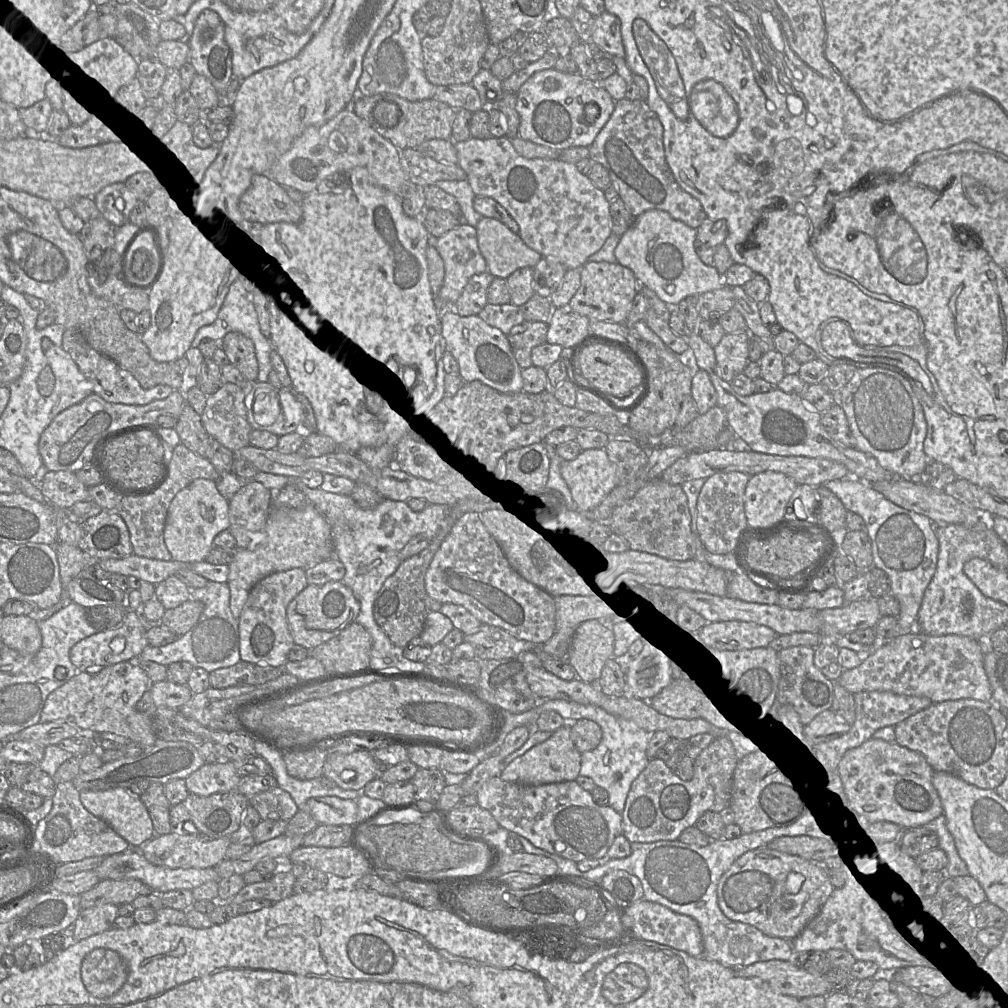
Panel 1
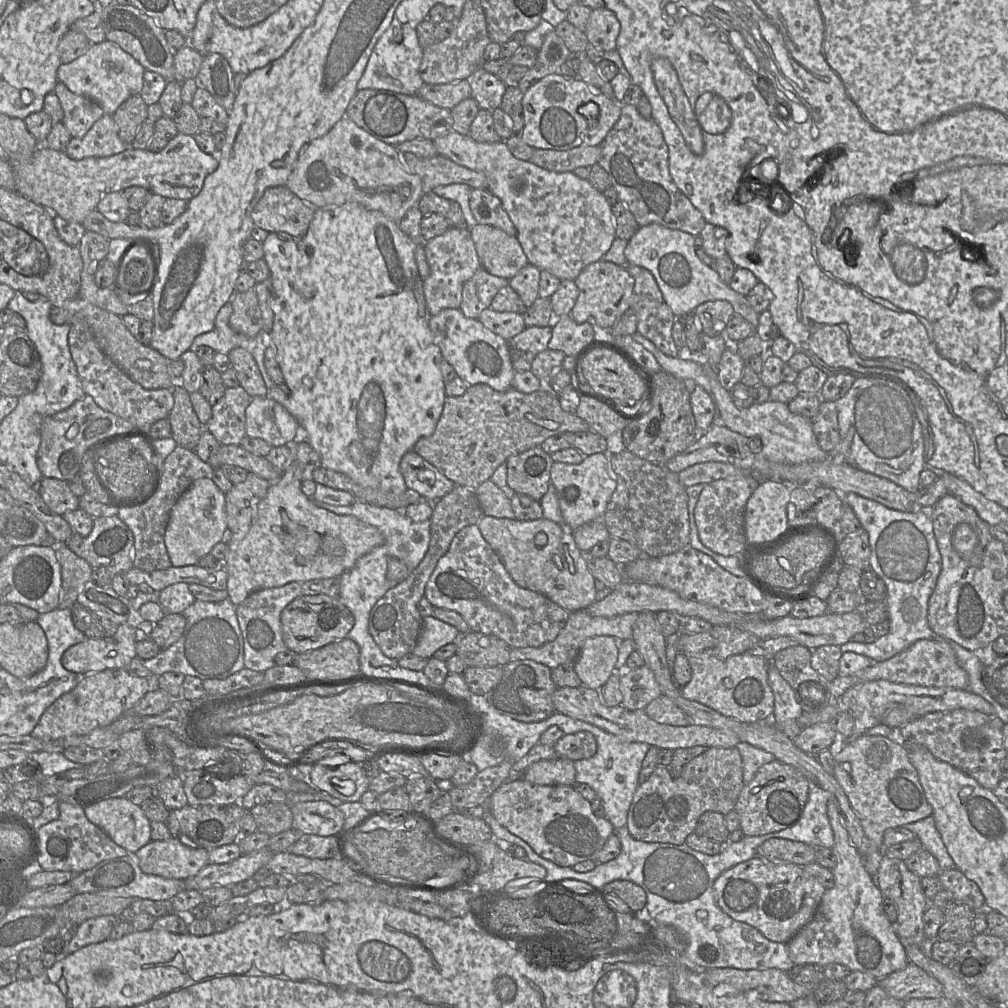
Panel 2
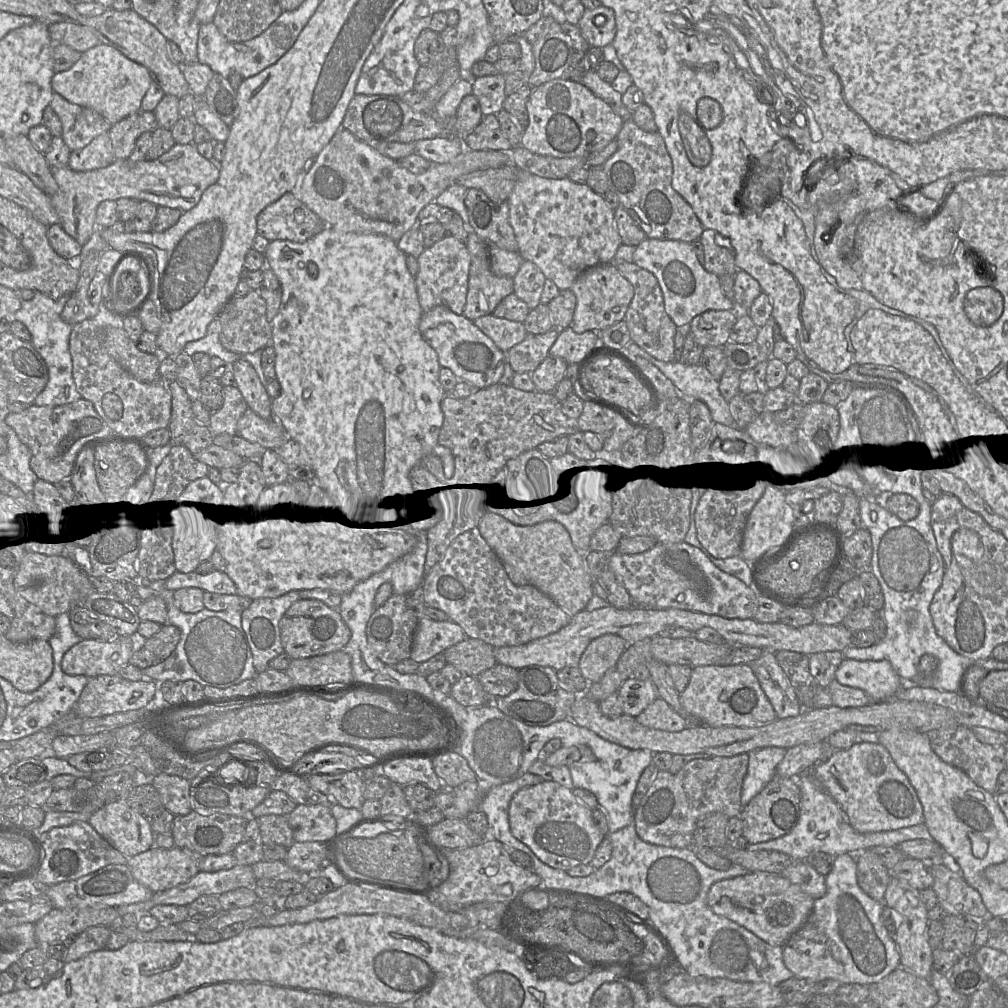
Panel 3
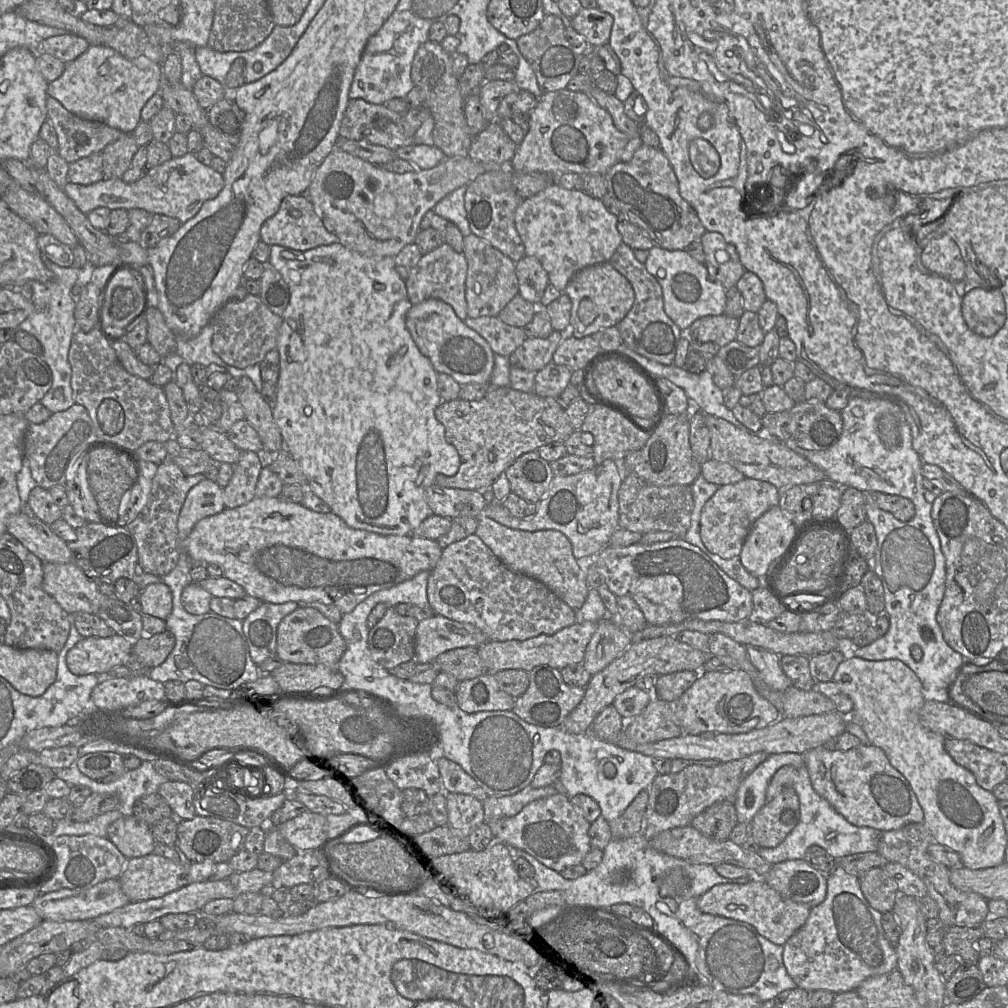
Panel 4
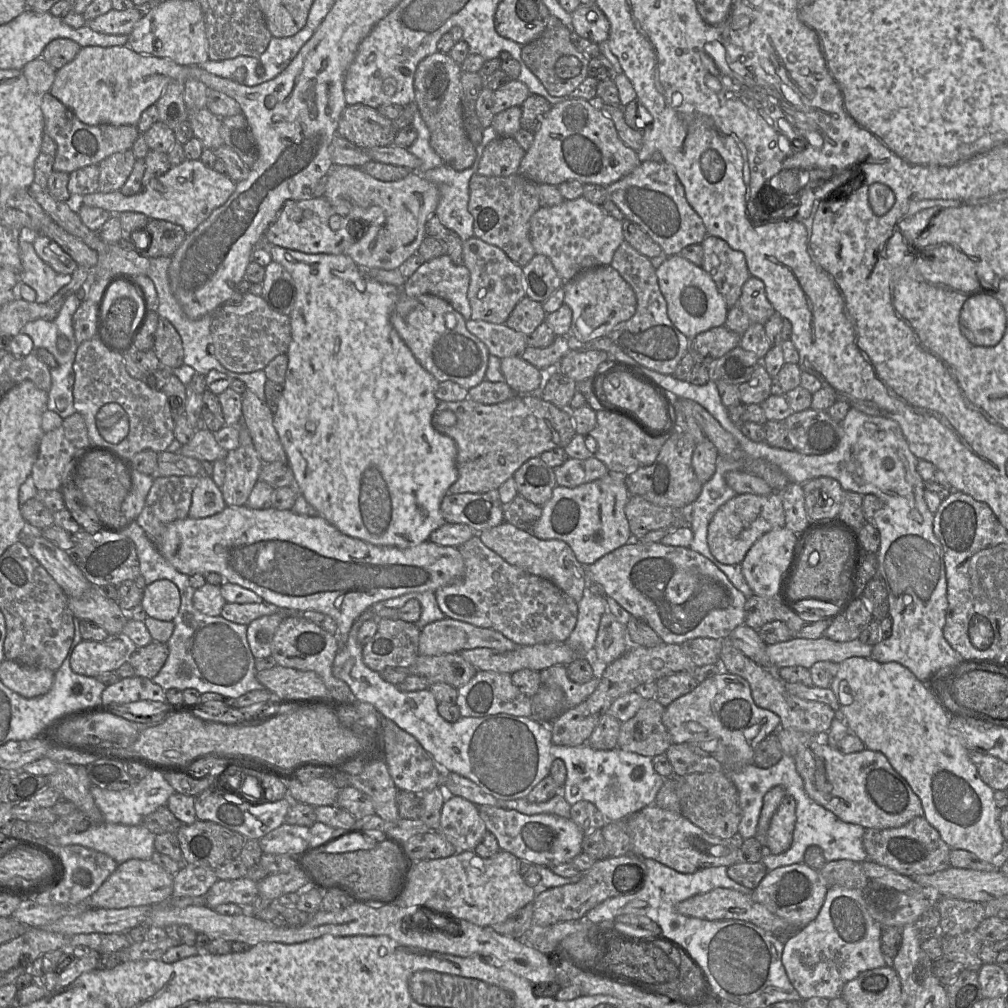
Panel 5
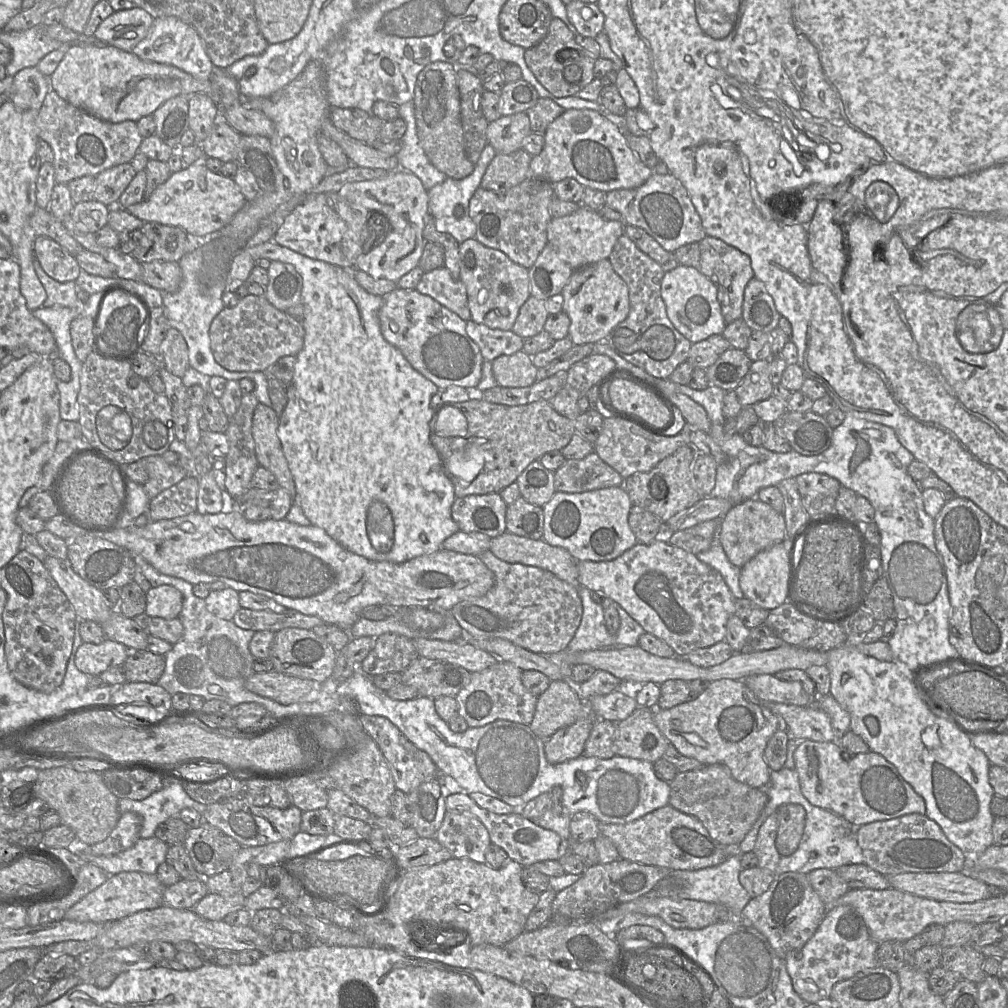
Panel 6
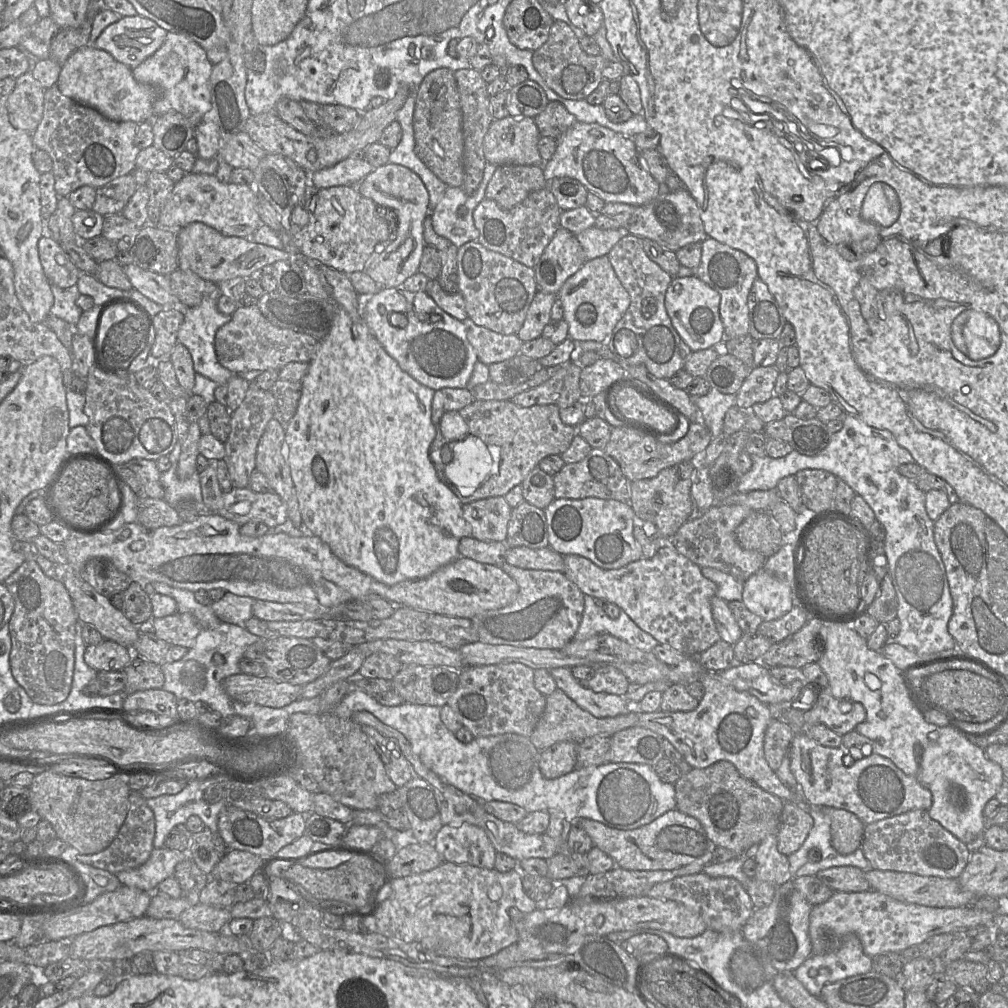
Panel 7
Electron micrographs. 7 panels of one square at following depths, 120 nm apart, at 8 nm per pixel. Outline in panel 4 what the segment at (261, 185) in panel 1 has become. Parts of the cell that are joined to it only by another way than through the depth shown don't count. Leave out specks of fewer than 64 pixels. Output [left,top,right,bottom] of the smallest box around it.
[260,194,339,251]

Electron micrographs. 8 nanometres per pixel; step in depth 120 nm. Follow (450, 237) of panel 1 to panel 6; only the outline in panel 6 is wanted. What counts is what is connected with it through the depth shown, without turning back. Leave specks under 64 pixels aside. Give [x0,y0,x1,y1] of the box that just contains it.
[416,266,471,319]

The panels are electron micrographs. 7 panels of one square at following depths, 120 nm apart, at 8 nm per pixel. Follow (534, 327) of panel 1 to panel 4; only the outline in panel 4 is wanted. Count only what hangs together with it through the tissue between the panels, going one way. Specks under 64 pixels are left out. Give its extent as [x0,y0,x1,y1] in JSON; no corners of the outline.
[508,330,566,372]

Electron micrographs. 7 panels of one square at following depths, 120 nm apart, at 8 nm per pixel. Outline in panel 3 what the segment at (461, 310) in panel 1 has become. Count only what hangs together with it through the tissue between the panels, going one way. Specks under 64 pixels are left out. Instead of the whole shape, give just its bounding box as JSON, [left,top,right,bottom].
[463,233,513,319]

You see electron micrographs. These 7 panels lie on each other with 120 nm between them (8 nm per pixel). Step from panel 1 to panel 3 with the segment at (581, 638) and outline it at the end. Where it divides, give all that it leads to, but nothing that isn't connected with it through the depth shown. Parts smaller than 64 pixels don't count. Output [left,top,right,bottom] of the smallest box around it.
[578,634,628,683]

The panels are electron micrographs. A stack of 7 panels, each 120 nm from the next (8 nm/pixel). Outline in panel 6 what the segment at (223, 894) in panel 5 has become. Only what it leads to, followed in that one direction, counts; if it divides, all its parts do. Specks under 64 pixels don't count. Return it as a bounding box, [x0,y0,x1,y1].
[193,892,245,921]

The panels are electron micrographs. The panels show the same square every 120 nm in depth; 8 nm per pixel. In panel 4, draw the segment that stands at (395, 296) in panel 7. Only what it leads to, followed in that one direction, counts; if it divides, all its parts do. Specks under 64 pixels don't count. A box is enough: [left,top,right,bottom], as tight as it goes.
[406,298,494,385]

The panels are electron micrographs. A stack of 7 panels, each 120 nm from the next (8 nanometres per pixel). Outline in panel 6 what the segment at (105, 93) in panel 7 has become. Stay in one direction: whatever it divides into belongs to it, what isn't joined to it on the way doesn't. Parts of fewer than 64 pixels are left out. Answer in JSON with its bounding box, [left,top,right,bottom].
[49,44,211,123]

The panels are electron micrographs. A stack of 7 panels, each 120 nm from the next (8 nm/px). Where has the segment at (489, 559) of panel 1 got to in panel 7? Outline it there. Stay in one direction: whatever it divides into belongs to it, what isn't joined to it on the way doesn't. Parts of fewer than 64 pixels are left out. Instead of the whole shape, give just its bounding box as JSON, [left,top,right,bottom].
[471,563,584,649]

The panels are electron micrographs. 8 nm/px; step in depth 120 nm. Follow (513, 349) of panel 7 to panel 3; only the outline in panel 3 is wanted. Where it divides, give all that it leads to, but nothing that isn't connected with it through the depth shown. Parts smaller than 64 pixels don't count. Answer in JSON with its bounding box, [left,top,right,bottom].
[473,314,527,353]

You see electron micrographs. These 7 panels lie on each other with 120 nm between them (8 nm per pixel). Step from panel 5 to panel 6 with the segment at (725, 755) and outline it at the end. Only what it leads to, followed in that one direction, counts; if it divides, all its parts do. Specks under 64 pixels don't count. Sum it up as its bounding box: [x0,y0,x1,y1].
[653,679,782,789]

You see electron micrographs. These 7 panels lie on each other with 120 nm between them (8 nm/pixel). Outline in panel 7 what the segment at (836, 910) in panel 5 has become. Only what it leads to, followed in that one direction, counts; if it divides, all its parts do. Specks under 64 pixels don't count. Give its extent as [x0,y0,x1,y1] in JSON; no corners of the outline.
[792,934,872,997]

